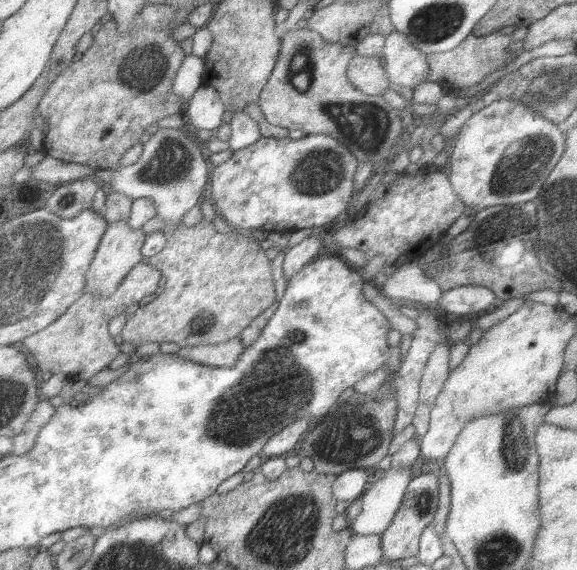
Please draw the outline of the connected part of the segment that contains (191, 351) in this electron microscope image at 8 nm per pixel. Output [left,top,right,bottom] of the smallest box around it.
[178,337,246,367]

